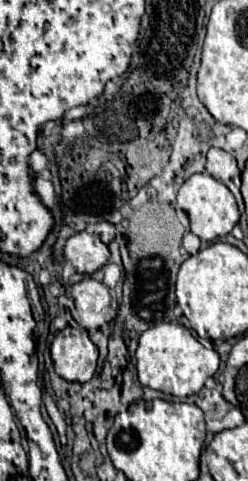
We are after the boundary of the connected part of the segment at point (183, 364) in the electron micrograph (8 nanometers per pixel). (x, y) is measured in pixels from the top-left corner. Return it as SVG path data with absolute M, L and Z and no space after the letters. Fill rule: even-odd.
M160 323L150 327L140 335L136 349L136 369L138 381L144 387L170 393L174 397L196 395L208 377L218 371L220 357L214 349L206 349L184 325L180 323Z

